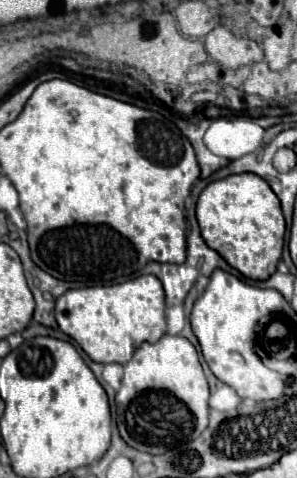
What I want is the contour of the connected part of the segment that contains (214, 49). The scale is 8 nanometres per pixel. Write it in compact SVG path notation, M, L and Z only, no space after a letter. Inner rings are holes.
M217 26L205 38L205 50L213 62L237 70L263 60L263 50L249 38L237 38L225 26Z

